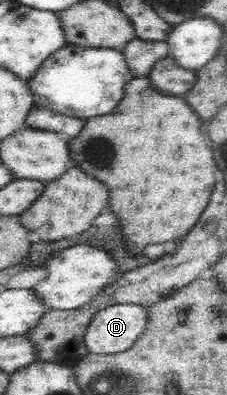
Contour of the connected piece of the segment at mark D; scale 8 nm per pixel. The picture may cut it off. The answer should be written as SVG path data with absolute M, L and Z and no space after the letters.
M139 304L104 307L88 323L83 343L94 354L124 352L145 331L146 321L147 309Z

